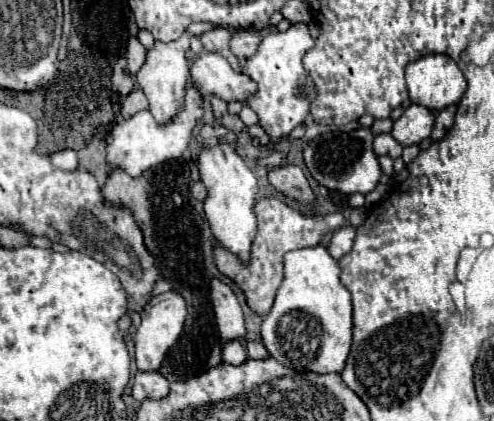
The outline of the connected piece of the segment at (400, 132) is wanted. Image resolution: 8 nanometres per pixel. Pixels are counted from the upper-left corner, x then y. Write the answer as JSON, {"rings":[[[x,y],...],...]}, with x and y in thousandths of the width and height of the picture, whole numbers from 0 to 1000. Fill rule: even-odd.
{"rings":[[[830,249],[814,268],[814,278],[798,292],[794,321],[806,340],[842,344],[854,330],[870,325],[870,311],[879,302],[879,268],[870,259],[858,259],[854,249]]]}

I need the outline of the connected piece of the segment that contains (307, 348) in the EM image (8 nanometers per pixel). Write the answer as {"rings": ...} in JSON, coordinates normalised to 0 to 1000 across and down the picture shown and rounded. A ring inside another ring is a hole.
{"rings":[[[615,587],[575,606],[575,663],[563,682],[551,739],[530,762],[530,810],[543,838],[595,881],[692,886],[713,819],[713,715],[704,686],[688,672],[688,629],[664,587]]]}

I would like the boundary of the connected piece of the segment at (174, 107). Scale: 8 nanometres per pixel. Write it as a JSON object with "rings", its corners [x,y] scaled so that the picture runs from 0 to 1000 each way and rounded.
{"rings":[[[372,78],[364,93],[344,97],[344,102],[316,97],[308,107],[308,116],[300,116],[300,135],[296,135],[291,159],[275,173],[275,192],[287,207],[287,216],[296,221],[300,240],[304,240],[304,264],[320,292],[340,292],[364,259],[377,188],[385,178],[381,145],[377,145],[381,116],[385,116],[385,83],[381,78]]]}

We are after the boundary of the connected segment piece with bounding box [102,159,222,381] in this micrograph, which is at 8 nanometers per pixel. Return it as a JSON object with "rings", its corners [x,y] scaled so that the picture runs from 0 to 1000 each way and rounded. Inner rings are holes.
{"rings":[[[344,382],[332,397],[300,406],[267,425],[255,406],[223,401],[206,463],[223,482],[255,487],[291,553],[300,596],[312,606],[324,653],[352,672],[352,686],[381,720],[381,758],[360,815],[340,834],[324,886],[340,905],[377,905],[385,895],[409,891],[413,881],[449,862],[449,805],[437,781],[437,758],[425,720],[421,667],[429,658],[449,658],[433,634],[429,615],[429,553],[421,525],[389,492],[381,444],[385,444],[385,382]]]}

